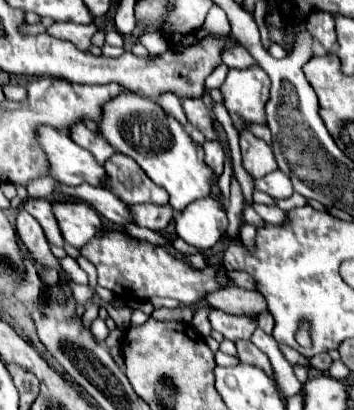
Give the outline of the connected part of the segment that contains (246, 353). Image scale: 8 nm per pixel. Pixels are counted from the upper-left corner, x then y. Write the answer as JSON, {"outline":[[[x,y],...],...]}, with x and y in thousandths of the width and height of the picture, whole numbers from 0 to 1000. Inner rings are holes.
{"outline":[[[667,829],[661,839],[667,839],[667,849],[672,849],[672,873],[678,873],[678,883],[689,883],[689,888],[723,888],[729,898],[746,898],[746,907],[768,922],[763,878],[757,878],[757,868],[751,868],[740,854],[729,854],[706,829]]]}

